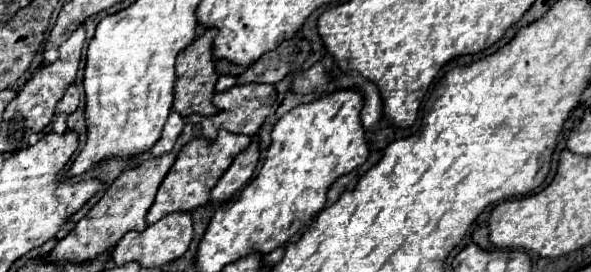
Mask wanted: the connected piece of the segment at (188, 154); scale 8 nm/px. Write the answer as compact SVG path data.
M221 131L219 137L211 145L205 139L195 139L195 141L187 143L179 151L173 167L169 169L169 173L165 175L165 179L163 179L163 183L159 187L155 203L151 205L151 209L147 213L147 225L157 223L161 217L165 217L169 213L177 213L177 211L189 213L189 211L193 211L197 207L207 205L211 189L217 185L217 181L221 179L221 175L225 173L225 169L229 169L229 165L233 163L233 159L249 143L251 143L251 137L229 133L229 131Z

